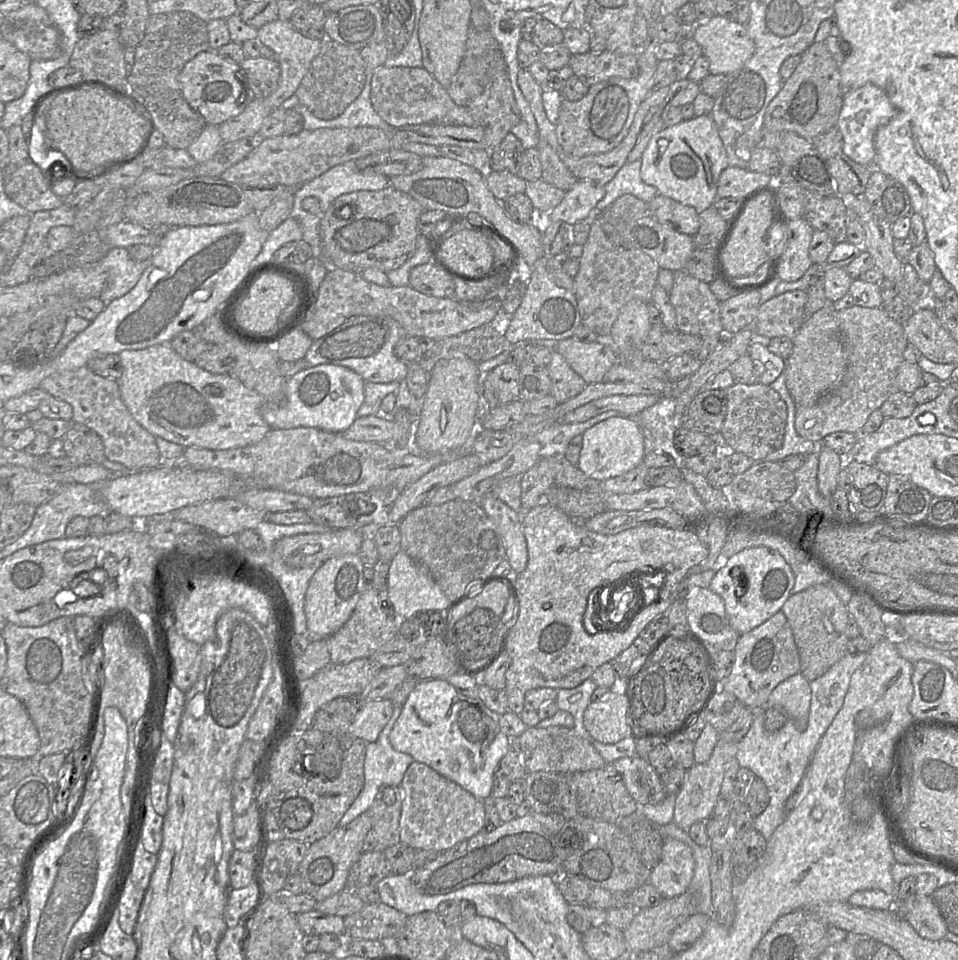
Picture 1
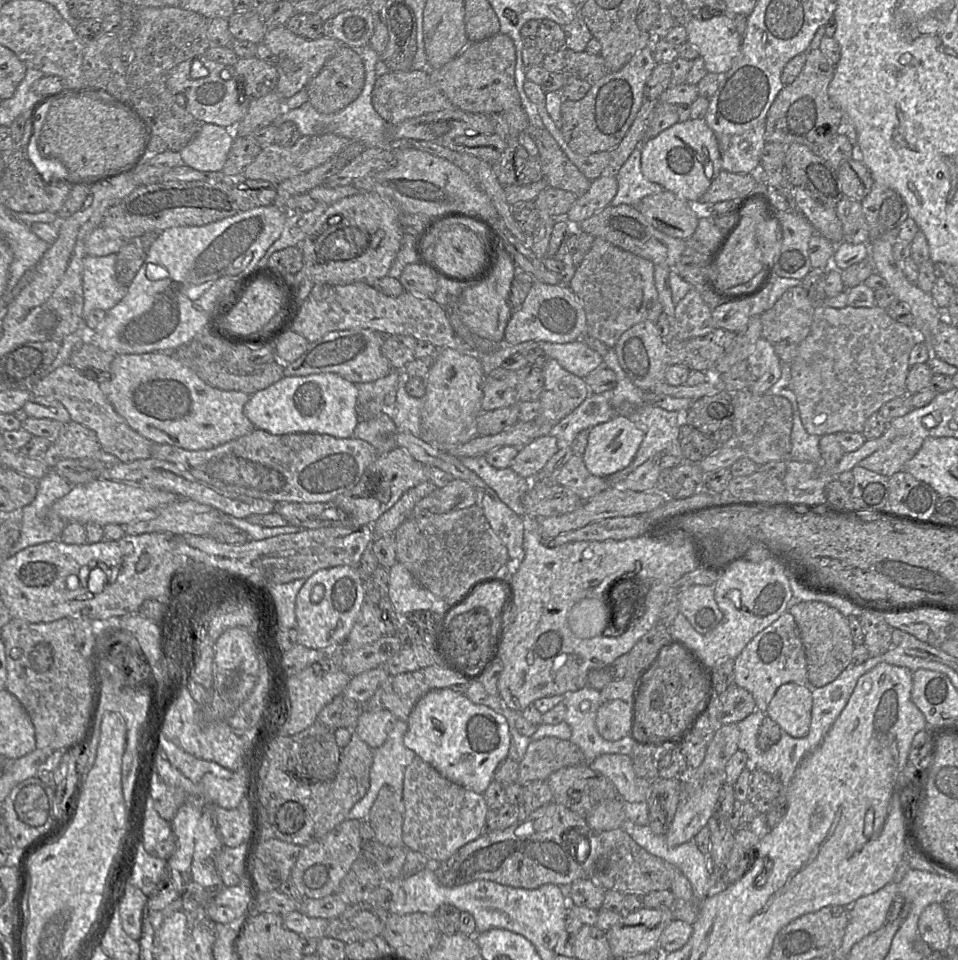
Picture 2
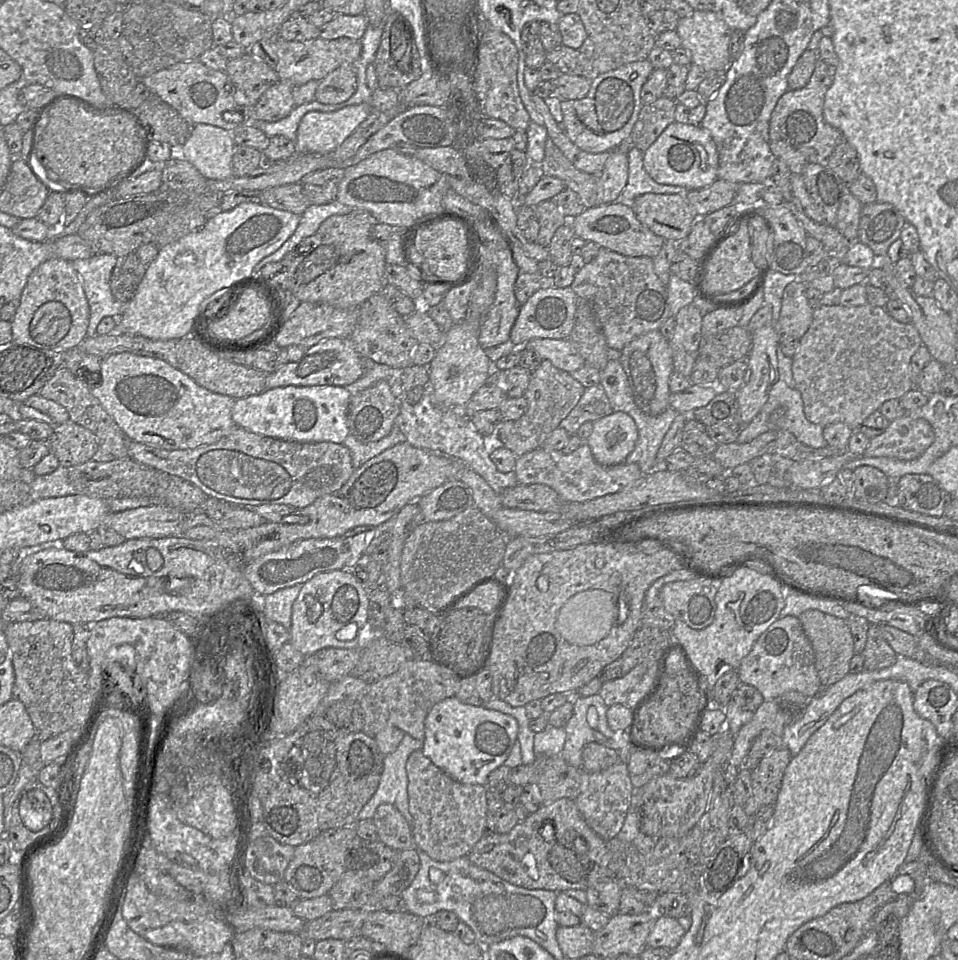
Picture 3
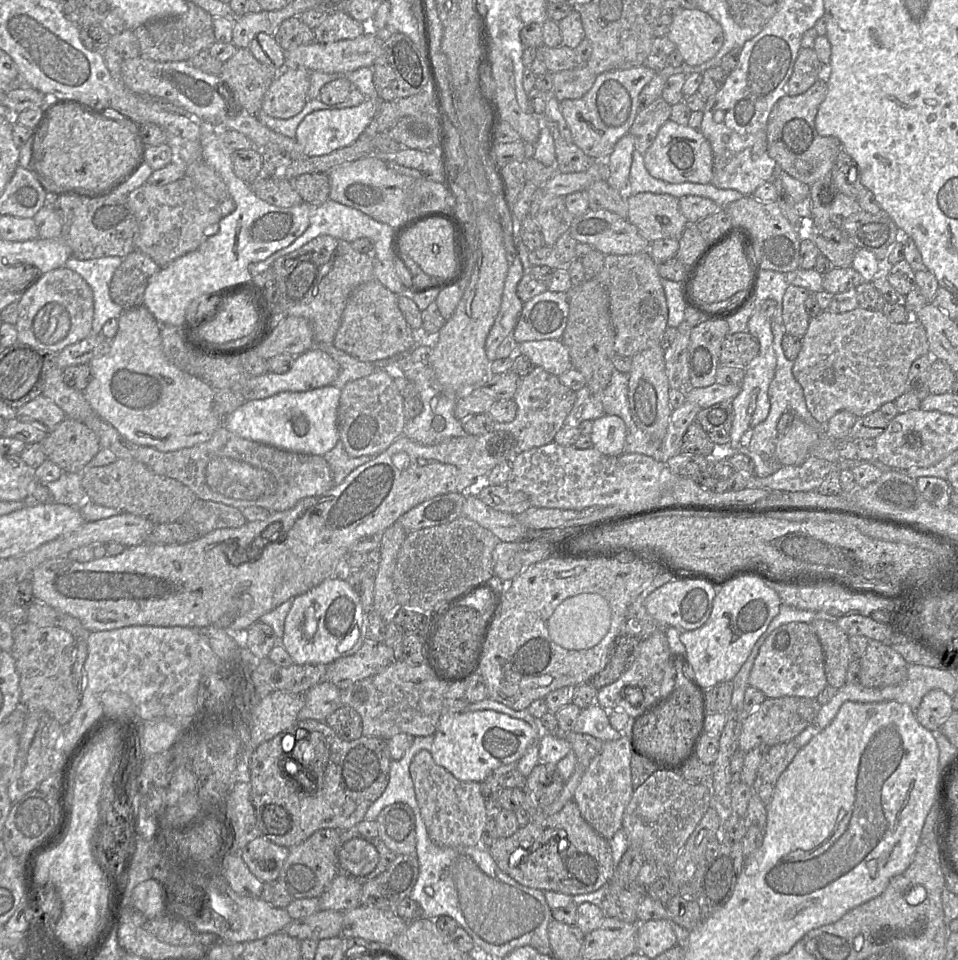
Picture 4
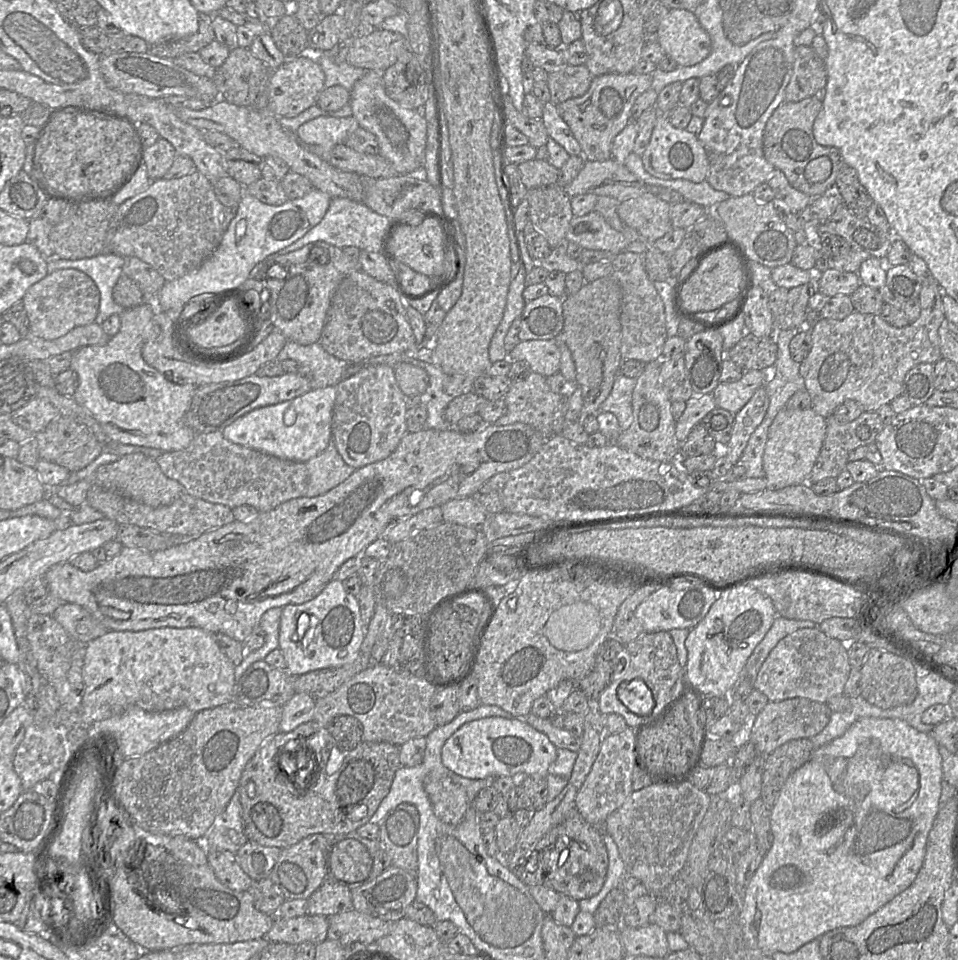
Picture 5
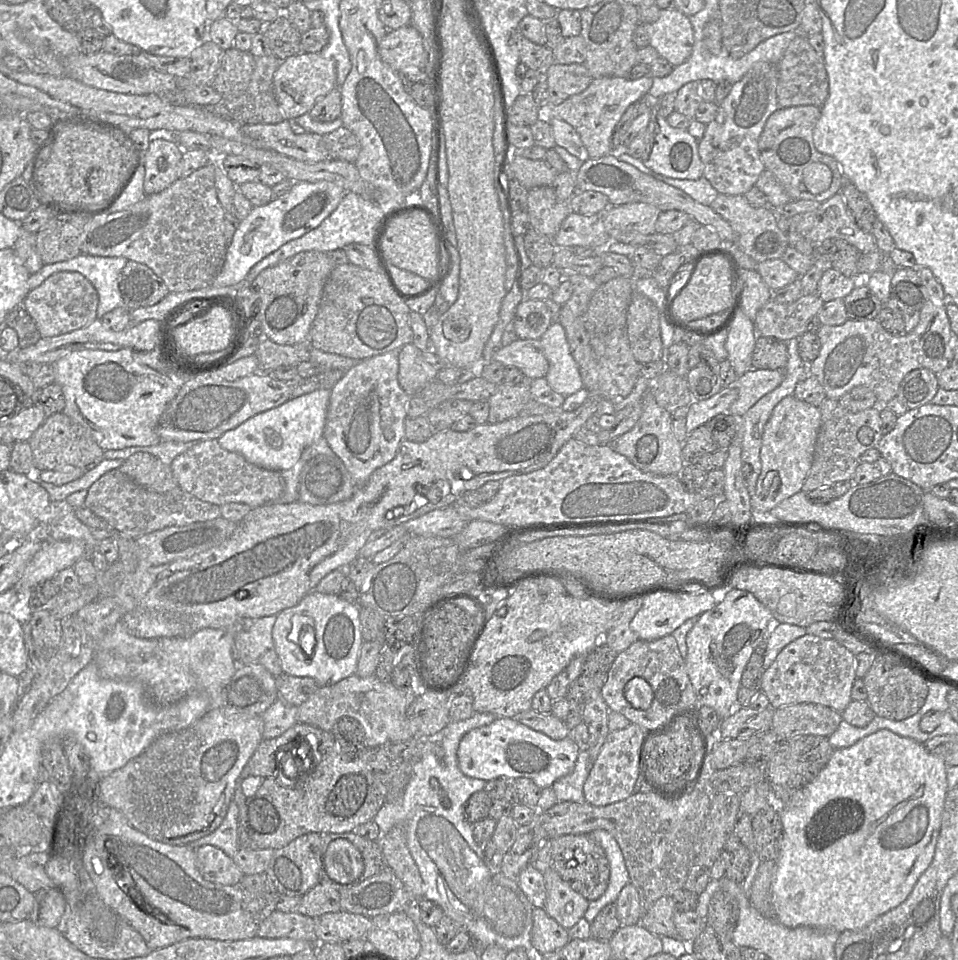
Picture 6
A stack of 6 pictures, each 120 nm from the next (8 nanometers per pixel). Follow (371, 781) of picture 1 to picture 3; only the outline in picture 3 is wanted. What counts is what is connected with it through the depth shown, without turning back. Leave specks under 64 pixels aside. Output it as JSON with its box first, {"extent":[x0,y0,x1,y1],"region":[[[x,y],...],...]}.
{"extent":[358,734,423,827],"region":[[[405,734],[397,749],[383,757],[383,770],[378,788],[358,814],[358,820],[372,819],[376,809],[383,803],[392,804],[412,827],[408,806],[408,777],[406,763],[416,750],[421,750],[423,741]]]}

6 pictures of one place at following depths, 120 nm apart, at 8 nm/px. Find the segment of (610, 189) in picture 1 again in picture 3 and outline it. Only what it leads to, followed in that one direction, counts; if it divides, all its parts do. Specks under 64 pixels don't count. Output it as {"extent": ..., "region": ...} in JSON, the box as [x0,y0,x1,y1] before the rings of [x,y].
{"extent":[618,148,688,203],"region":[[[631,148],[627,153],[627,157],[628,179],[618,201],[630,203],[636,197],[645,193],[686,195],[688,190],[684,187],[655,182],[645,171],[643,166],[643,152],[638,148]]]}

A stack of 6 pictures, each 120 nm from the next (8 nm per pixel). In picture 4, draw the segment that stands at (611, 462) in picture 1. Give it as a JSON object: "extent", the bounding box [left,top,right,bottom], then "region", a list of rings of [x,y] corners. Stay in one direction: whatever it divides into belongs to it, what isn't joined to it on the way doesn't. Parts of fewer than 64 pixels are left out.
{"extent":[590,415,626,456],"region":[[[604,415],[593,421],[590,437],[593,447],[605,455],[617,456],[623,453],[626,439],[624,421],[616,415]]]}

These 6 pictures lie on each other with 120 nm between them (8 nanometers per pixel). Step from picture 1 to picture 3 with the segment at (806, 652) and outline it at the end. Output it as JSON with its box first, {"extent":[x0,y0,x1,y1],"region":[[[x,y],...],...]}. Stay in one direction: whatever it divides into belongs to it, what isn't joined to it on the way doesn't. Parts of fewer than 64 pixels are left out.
{"extent":[798,609,854,687],"region":[[[809,609],[802,612],[798,616],[798,619],[813,647],[815,668],[821,687],[829,687],[840,681],[849,673],[850,660],[854,655],[853,638],[847,622],[816,609]]]}

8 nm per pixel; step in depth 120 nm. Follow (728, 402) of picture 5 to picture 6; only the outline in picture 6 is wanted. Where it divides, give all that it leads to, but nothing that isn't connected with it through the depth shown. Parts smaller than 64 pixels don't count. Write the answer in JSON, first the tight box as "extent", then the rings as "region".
{"extent":[729,369,784,417],"region":[[[751,369],[733,383],[738,397],[731,405],[729,413],[741,417],[761,397],[777,388],[784,379],[782,370]]]}

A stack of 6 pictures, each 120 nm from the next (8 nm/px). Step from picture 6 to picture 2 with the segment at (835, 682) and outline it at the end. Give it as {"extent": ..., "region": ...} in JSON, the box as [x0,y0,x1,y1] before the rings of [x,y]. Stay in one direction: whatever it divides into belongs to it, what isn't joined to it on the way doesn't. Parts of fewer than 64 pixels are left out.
{"extent":[734,611,809,713],"region":[[[788,611],[755,635],[734,659],[734,684],[752,694],[761,712],[766,713],[775,692],[786,683],[809,686],[804,646],[795,619]]]}

